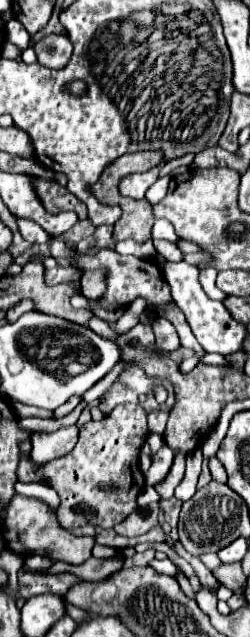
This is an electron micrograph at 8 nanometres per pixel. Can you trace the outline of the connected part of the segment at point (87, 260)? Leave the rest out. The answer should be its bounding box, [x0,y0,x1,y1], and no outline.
[16,218,172,314]

